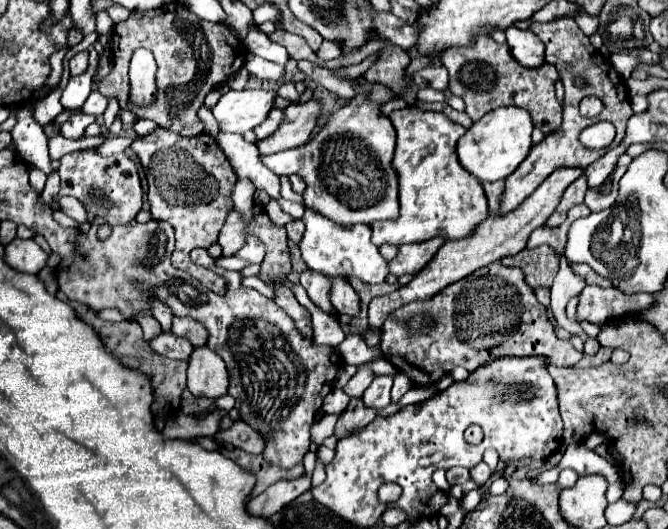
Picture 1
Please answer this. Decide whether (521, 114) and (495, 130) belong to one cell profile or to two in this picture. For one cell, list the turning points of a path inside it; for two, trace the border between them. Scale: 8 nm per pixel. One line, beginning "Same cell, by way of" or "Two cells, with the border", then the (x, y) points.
Same cell, by way of (508, 124)

